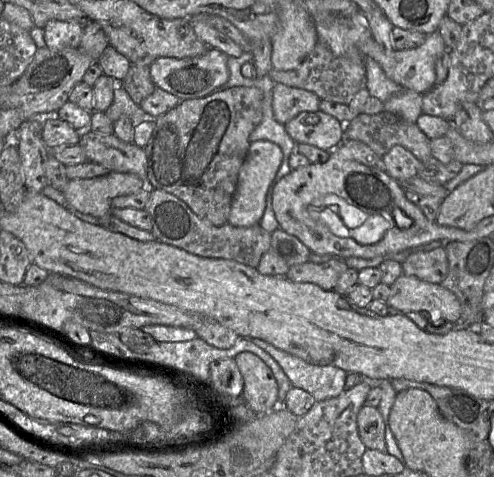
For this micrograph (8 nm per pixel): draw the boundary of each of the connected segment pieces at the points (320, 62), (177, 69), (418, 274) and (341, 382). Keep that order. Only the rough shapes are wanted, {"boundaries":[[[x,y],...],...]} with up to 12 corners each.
{"boundaries":[[[317,41],[275,83],[348,105],[366,85],[366,56]],[[227,56],[158,58],[156,87],[181,100],[202,98],[228,80]],[[444,248],[411,253],[402,274],[441,284],[448,273]],[[261,339],[295,388],[317,402],[345,391],[347,371],[310,364]]]}

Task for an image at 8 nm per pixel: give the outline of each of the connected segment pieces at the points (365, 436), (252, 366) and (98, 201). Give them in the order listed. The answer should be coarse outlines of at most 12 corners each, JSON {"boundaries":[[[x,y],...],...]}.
{"boundaries":[[[365,404],[357,415],[367,449],[387,453],[385,424],[378,408]],[[251,352],[234,358],[242,397],[258,415],[279,407],[270,368]],[[135,174],[68,180],[62,192],[83,214],[109,214],[112,199],[147,188]]]}

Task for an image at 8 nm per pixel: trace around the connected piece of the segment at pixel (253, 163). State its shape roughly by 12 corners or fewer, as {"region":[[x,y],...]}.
{"region":[[250,143],[227,222],[257,225],[281,166],[281,148]]}

